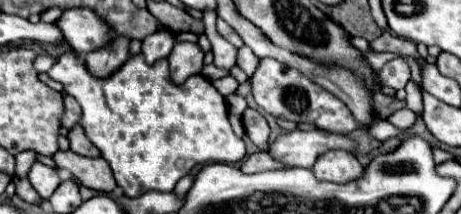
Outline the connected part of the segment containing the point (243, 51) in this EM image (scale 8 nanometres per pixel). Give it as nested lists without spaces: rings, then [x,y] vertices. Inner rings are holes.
[[[243,45],[237,51],[237,65],[247,73],[247,77],[253,77],[257,65],[259,65],[259,57],[255,57],[255,53],[251,53],[251,49],[247,49],[247,45]]]

